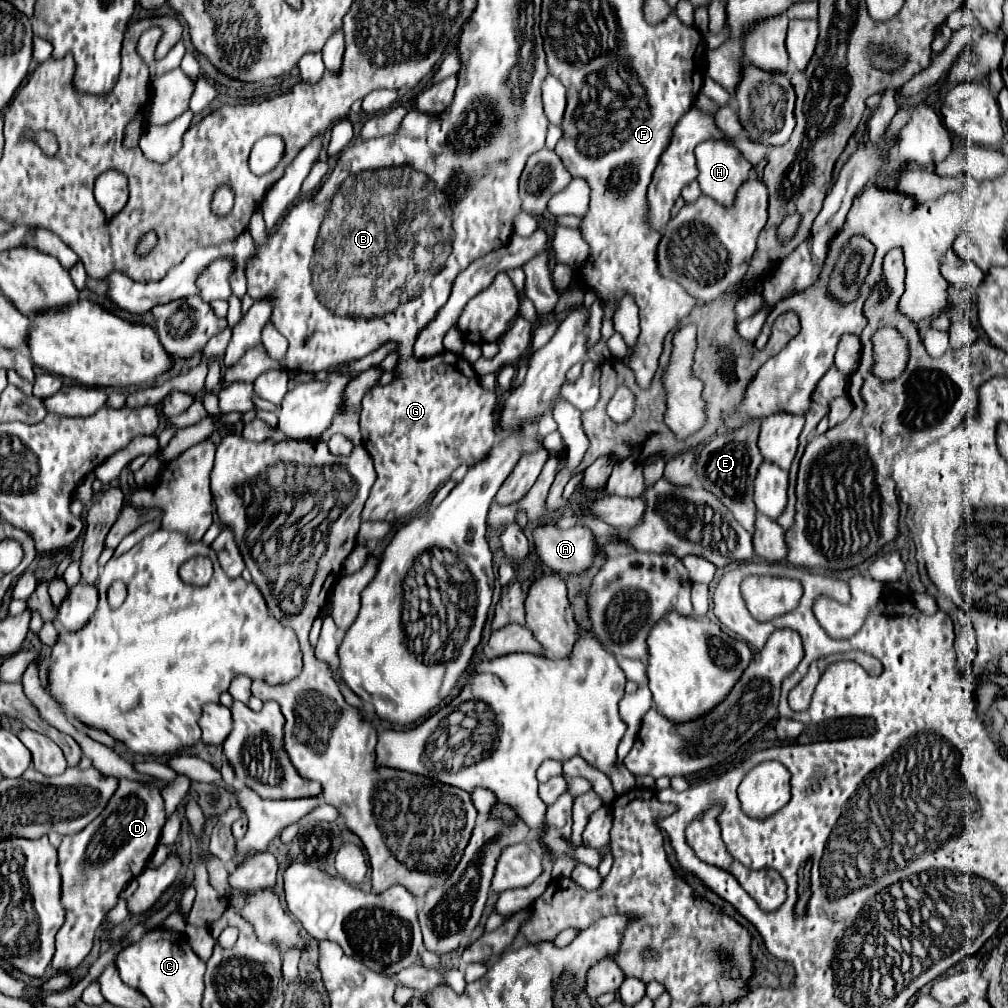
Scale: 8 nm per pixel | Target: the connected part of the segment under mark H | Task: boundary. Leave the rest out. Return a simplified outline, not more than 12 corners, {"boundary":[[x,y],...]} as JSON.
{"boundary":[[735,139],[695,147],[703,195],[731,205],[751,171]]}

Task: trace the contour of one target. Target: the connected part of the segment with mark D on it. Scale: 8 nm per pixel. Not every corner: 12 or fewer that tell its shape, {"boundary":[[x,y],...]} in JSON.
{"boundary":[[119,779],[59,845],[65,923],[70,973],[165,825],[159,787]]}

